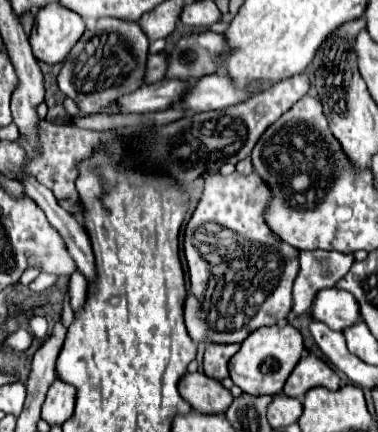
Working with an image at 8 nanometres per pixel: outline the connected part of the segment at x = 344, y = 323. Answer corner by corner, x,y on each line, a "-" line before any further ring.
338,288
320,290
314,298
310,312
312,312
312,318
324,322
328,328
338,330
338,332
342,332
342,330
350,328
354,322
362,320
360,306
354,300
354,296
350,292
338,290

